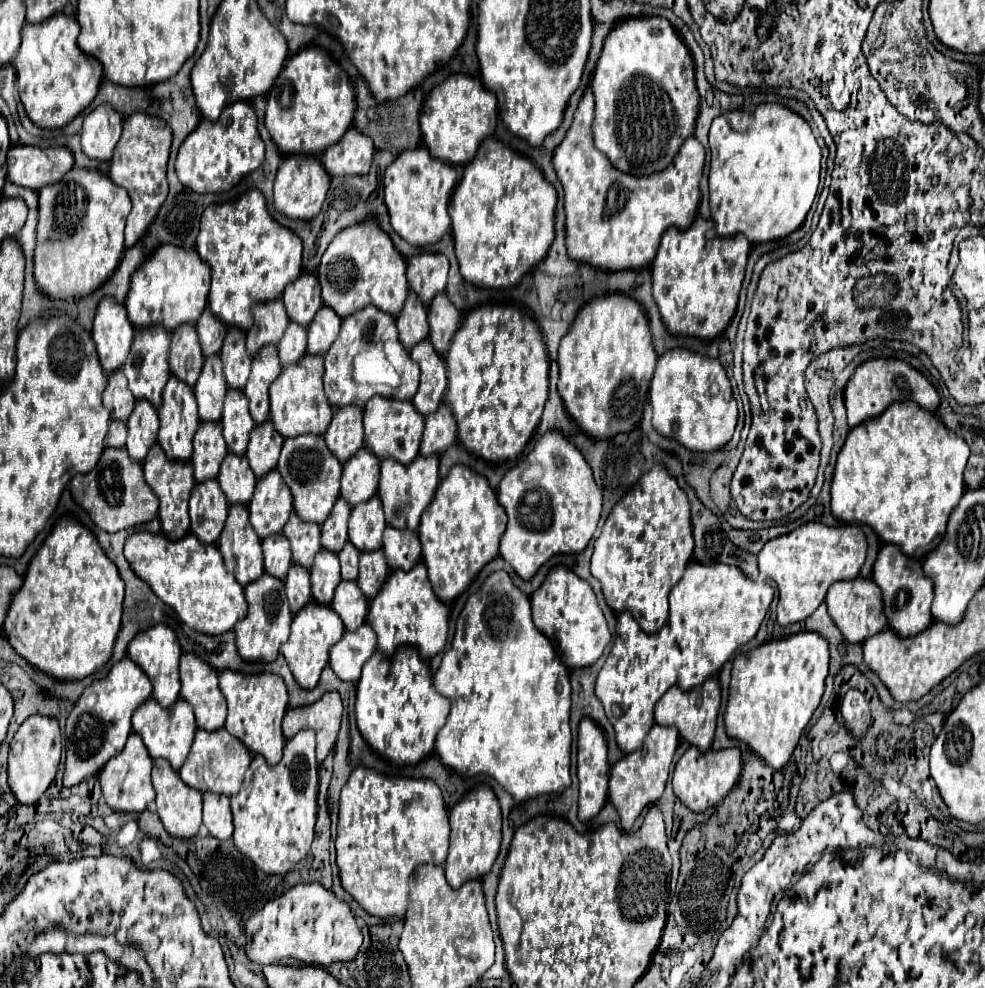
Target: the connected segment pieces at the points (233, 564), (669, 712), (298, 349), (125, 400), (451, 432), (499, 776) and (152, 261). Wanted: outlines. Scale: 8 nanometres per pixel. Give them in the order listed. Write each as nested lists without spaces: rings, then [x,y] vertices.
[[[231,505],[223,533],[217,541],[217,549],[223,555],[225,569],[239,581],[249,585],[263,575],[261,539],[249,523],[247,505]]]
[[[715,677],[707,679],[703,685],[691,691],[681,691],[677,685],[673,685],[655,705],[655,723],[665,727],[675,727],[687,743],[695,745],[699,751],[705,753],[711,749],[715,737],[715,721],[719,705],[721,705],[721,687]]]
[[[289,323],[283,339],[277,345],[281,365],[293,365],[307,353],[307,329],[299,323]]]
[[[121,369],[109,375],[107,389],[103,391],[103,405],[111,411],[111,419],[125,423],[131,415],[131,409],[135,407],[135,397],[127,387],[127,377]]]
[[[447,405],[425,417],[425,433],[421,439],[421,455],[441,455],[457,439],[457,423]]]
[[[495,571],[487,581],[481,591],[471,595],[457,619],[457,631],[453,637],[451,649],[443,655],[439,671],[433,675],[433,685],[435,689],[445,695],[451,701],[451,713],[447,717],[447,723],[439,729],[437,741],[435,741],[435,753],[439,755],[441,763],[455,771],[459,777],[471,777],[471,775],[489,775],[493,777],[515,801],[527,801],[539,795],[561,795],[569,785],[571,785],[571,775],[569,775],[569,765],[571,765],[571,725],[569,725],[569,713],[571,713],[571,685],[569,685],[569,669],[559,661],[559,655],[551,641],[533,625],[531,619],[531,601],[527,595],[523,595],[509,575],[505,571]]]
[[[175,245],[159,247],[131,277],[131,289],[125,301],[127,315],[135,327],[163,325],[167,331],[183,323],[195,325],[207,307],[211,269],[199,259],[197,251]]]

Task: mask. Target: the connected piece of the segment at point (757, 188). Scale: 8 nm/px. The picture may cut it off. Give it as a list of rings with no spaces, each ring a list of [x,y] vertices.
[[[763,103],[753,113],[727,111],[713,119],[709,131],[711,167],[709,167],[709,201],[715,231],[721,237],[743,233],[751,243],[763,243],[787,237],[805,221],[817,189],[821,147],[809,123],[779,103]]]

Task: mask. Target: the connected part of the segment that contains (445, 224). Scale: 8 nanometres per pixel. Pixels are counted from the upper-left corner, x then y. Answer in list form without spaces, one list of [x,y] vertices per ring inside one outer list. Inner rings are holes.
[[[425,145],[401,151],[401,155],[387,167],[383,179],[385,205],[393,229],[413,247],[437,243],[443,235],[451,231],[447,205],[451,199],[451,189],[455,189],[457,183],[459,183],[457,171],[451,165],[433,159]]]

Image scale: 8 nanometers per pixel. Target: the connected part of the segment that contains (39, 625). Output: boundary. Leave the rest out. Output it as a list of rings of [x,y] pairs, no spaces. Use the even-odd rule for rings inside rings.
[[[67,515],[55,525],[51,535],[45,539],[41,549],[29,563],[25,583],[19,589],[19,593],[13,595],[3,631],[13,649],[45,675],[59,681],[85,679],[111,659],[113,645],[121,625],[123,593],[125,585],[113,561],[109,561],[107,555],[103,553],[95,535],[77,519]]]

